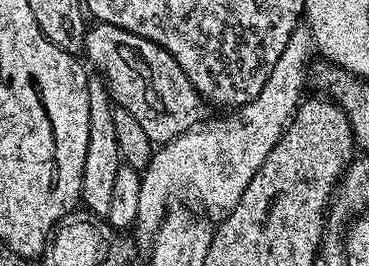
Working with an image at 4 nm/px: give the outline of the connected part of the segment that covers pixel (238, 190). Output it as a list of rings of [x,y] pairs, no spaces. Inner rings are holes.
[[[297,26],[270,78],[252,103],[239,106],[224,119],[205,119],[153,152],[151,163],[141,174],[135,232],[146,240],[155,238],[167,217],[170,199],[188,197],[219,215],[226,215],[237,205],[242,192],[265,162],[266,155],[277,145],[296,112],[315,51],[315,41],[307,26]]]

